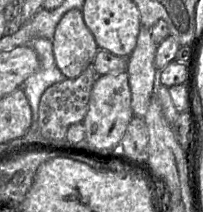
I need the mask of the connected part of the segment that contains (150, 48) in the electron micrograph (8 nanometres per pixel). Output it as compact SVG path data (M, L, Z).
M141 25L136 46L127 59L132 110L134 116L139 118L144 118L157 86L157 46L151 37L151 28Z

